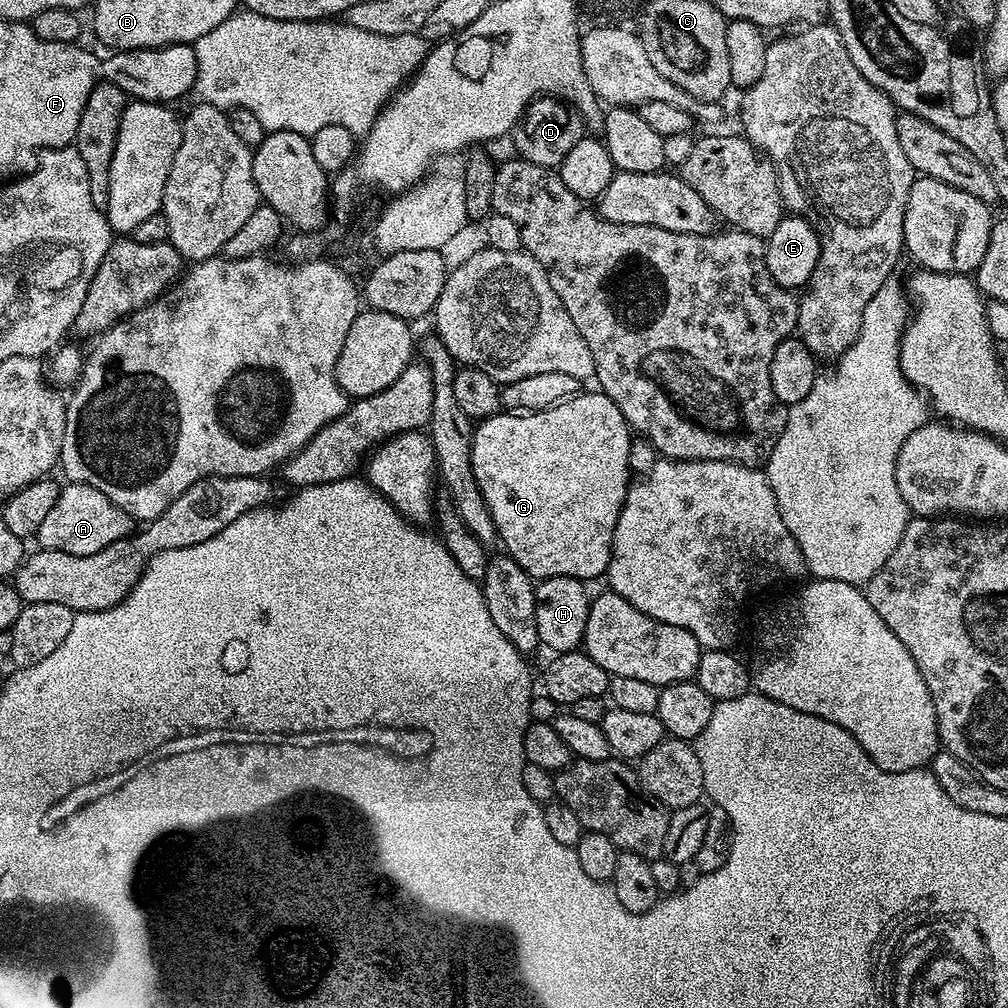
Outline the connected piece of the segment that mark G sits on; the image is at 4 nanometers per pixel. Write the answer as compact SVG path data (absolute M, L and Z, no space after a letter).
M599 390L583 391L570 400L564 400L553 408L547 408L545 412L497 414L475 425L472 434L472 465L474 466L474 478L478 482L478 490L482 490L482 498L486 498L486 506L490 510L490 518L494 518L499 543L501 545L504 543L503 551L511 556L533 581L539 582L555 576L573 576L576 580L591 582L595 576L603 577L607 573L608 563L612 557L614 526L618 522L620 507L624 504L624 495L630 487L628 435L630 435L628 423L624 421L624 416L618 410L618 406L614 406L611 398Z

